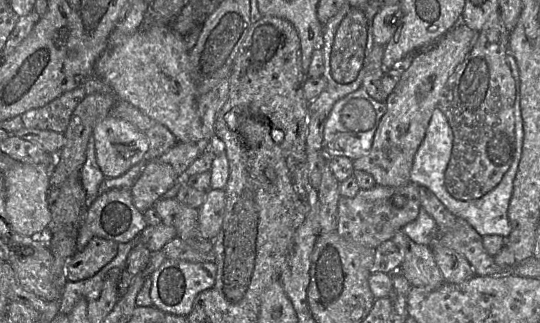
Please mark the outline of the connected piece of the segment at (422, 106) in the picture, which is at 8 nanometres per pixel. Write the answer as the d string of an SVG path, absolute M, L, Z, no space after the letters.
M461 21L436 44L417 52L411 63L401 69L400 80L385 101L386 112L372 147L365 156L353 161L354 171L370 175L375 186L399 187L410 182L414 156L424 140L432 113L438 107L448 79L470 52L477 33Z

